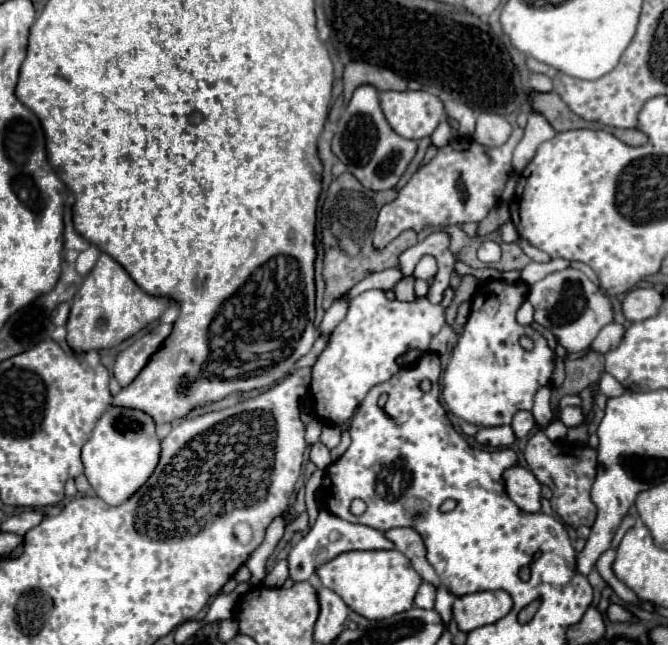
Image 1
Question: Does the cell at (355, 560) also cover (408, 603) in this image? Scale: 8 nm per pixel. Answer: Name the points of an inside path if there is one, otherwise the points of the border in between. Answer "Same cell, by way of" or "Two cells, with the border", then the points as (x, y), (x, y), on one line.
Same cell, by way of (353, 567), (386, 604)

